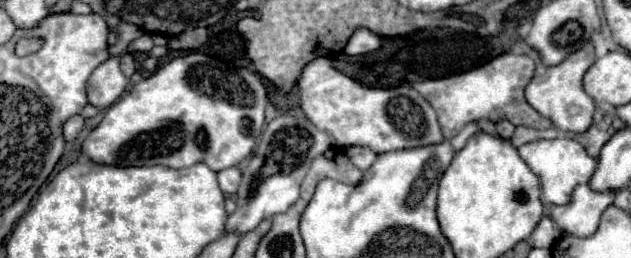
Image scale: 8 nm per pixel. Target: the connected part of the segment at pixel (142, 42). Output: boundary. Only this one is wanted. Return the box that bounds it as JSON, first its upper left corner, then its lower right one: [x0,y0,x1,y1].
[128,33,154,51]

